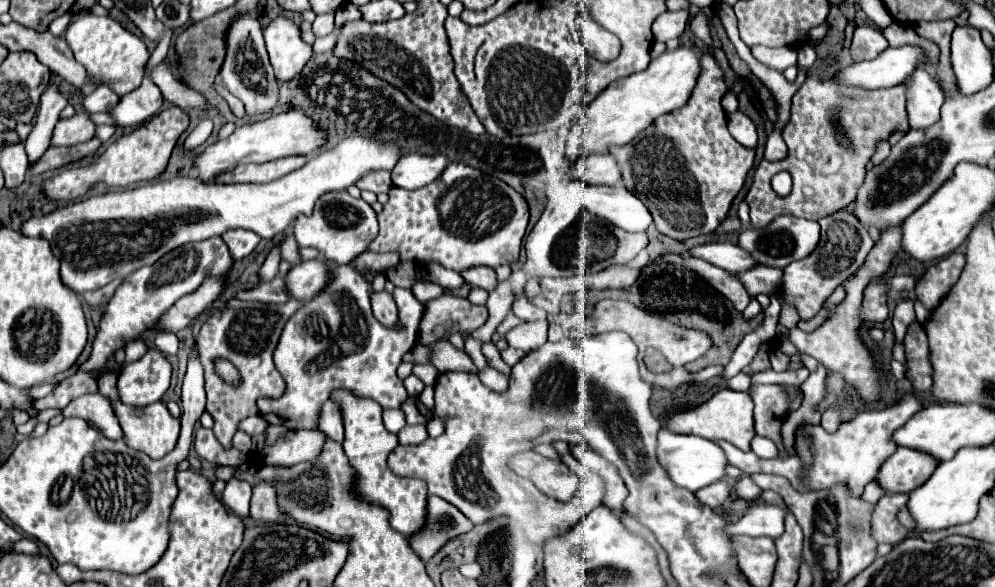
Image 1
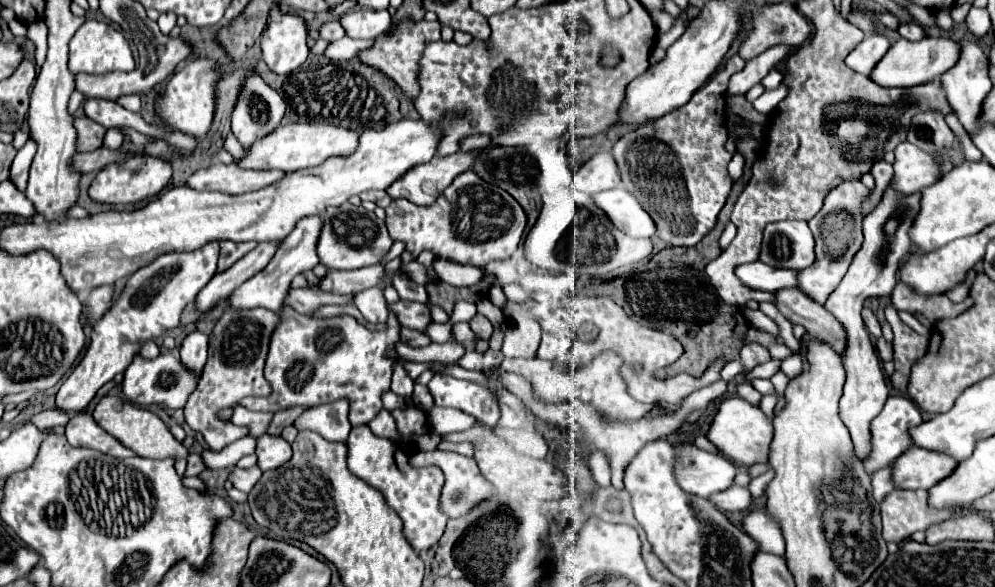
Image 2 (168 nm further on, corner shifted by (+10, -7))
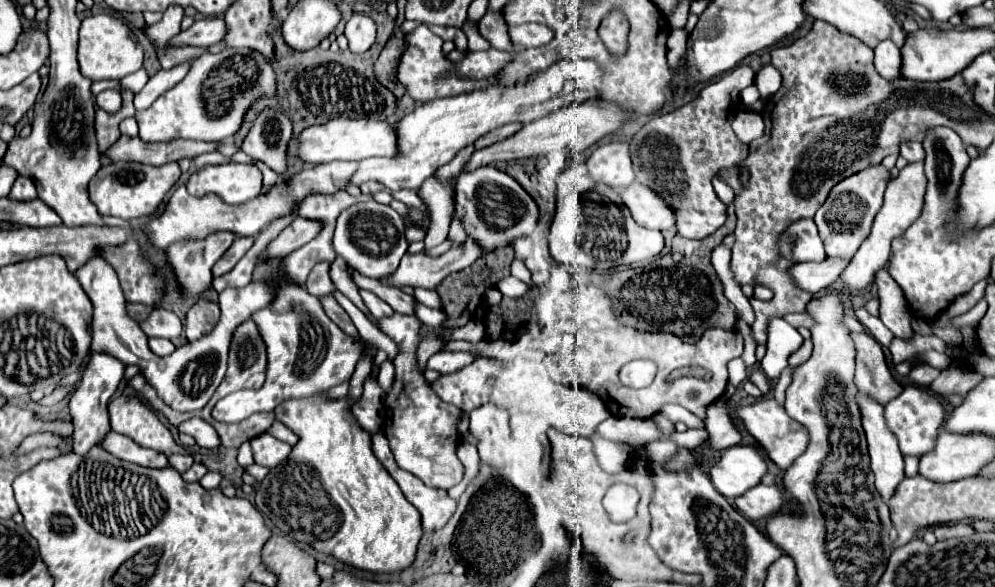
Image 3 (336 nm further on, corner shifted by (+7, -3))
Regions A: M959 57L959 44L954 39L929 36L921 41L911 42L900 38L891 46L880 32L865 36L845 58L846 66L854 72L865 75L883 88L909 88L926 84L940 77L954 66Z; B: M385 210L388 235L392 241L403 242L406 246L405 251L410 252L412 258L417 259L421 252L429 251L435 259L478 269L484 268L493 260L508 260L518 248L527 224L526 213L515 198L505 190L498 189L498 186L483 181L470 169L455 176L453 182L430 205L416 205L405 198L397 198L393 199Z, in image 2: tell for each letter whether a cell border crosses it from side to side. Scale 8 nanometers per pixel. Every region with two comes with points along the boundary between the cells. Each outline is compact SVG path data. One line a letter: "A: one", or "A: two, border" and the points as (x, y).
A: two, border (891, 46), (869, 72), (869, 76)
B: one

